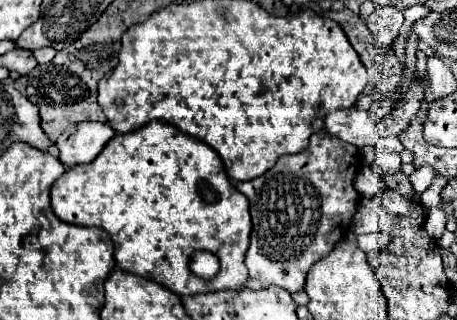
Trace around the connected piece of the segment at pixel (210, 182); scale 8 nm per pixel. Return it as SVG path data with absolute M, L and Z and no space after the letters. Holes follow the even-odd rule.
M151 121L131 133L115 135L95 161L67 169L53 183L51 207L61 221L105 229L115 245L115 265L119 269L153 279L177 295L239 289L247 281L245 253L251 233L249 201L229 183L219 155L203 141L179 131L175 125ZM197 249L207 249L219 257L221 271L213 281L193 281L187 263Z

